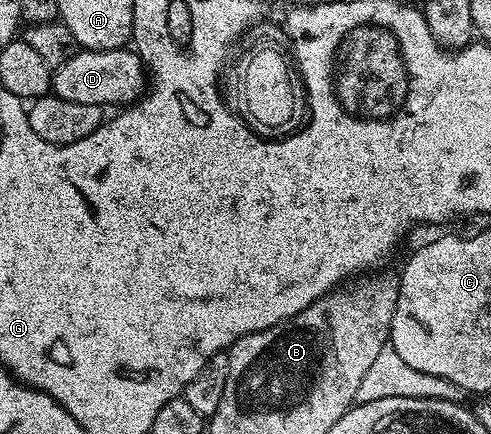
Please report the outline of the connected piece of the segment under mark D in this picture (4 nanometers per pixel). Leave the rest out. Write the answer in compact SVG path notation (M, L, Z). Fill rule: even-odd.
M129 47L120 49L81 49L67 63L51 73L51 93L71 103L117 105L128 107L140 101L147 92L147 70L139 54Z

